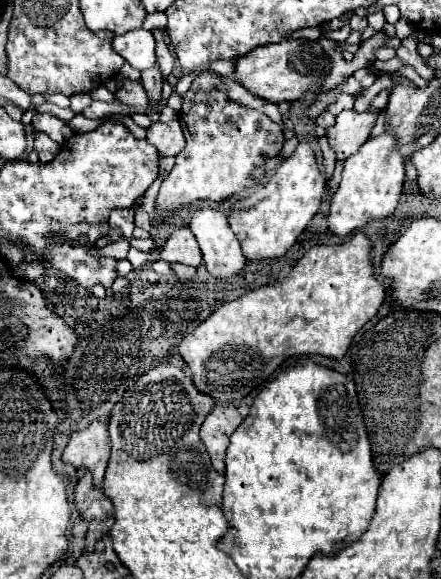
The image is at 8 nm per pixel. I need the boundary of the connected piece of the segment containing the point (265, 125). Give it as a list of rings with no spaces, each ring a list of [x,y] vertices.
[[[210,70],[202,72],[184,94],[180,124],[186,148],[176,156],[170,176],[160,186],[154,224],[166,222],[166,218],[182,208],[200,208],[204,202],[224,202],[252,188],[254,182],[262,182],[264,162],[278,156],[284,144],[282,128],[266,114],[228,100],[226,86]]]

